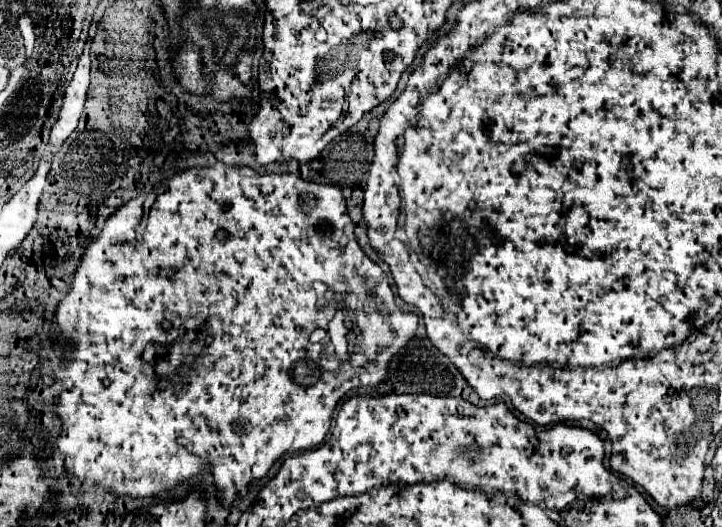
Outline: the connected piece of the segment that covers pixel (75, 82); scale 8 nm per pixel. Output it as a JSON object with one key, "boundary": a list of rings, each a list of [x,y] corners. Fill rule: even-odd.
{"boundary":[[[90,45],[84,47],[84,53],[78,61],[78,69],[74,71],[74,77],[64,93],[64,105],[58,117],[58,123],[54,125],[54,133],[52,137],[70,137],[70,133],[76,129],[82,109],[84,109],[84,101],[86,101],[86,91],[90,85]]]}

